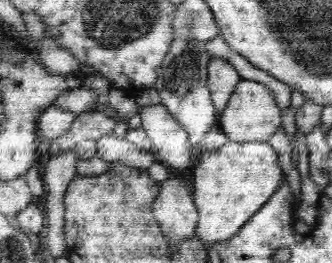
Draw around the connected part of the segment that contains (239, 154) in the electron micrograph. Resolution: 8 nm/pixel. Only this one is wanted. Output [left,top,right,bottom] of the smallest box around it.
[193,141,283,244]

